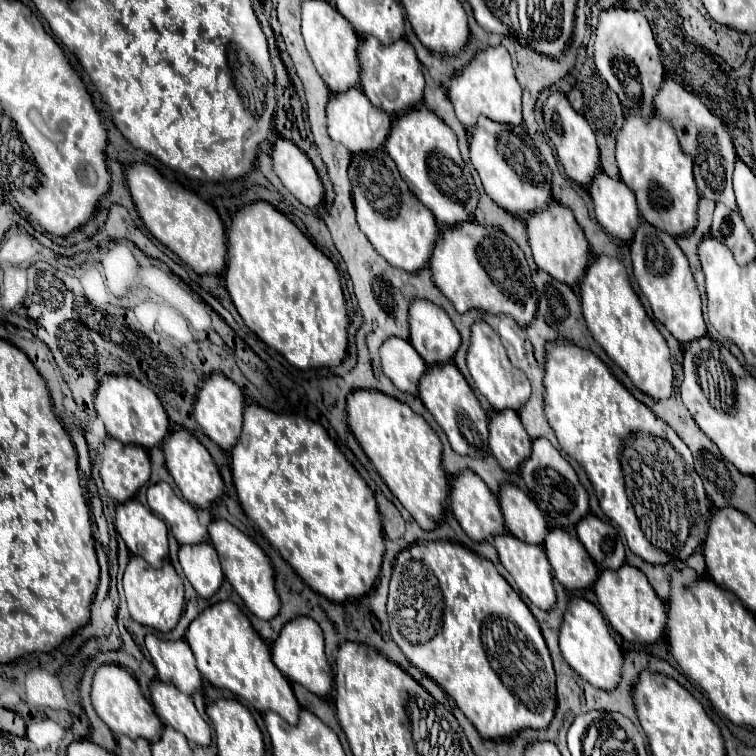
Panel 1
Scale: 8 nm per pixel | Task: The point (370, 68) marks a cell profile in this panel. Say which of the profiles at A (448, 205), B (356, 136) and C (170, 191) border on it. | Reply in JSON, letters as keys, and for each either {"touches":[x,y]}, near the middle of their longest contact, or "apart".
{"A":{"touches":[407,110]},"B":{"touches":[373,104]},"C":"apart"}

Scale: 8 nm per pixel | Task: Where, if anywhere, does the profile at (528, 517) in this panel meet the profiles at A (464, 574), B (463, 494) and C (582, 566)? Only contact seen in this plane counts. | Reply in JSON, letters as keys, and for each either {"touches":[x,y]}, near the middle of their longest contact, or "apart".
{"A":"apart","B":{"touches":[501,512]},"C":{"touches":[545,536]}}

